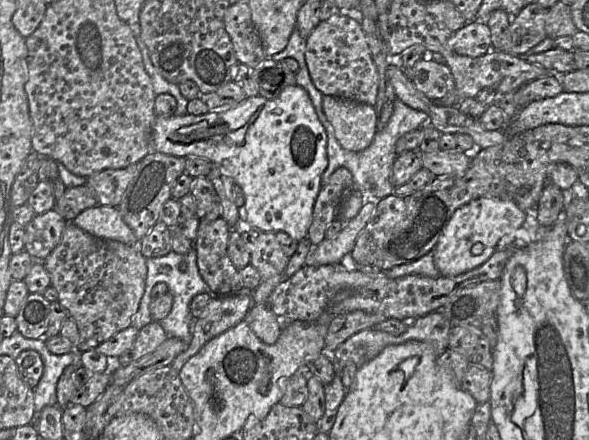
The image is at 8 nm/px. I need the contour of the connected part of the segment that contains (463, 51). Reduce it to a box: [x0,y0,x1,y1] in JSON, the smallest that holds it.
[449,21,493,58]

